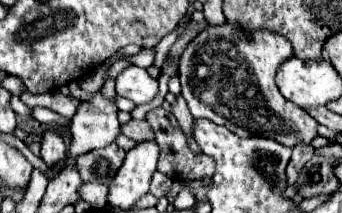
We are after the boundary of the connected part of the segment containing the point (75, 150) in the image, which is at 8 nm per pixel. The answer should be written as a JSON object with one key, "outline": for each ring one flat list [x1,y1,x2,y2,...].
{"outline":[[96,93,90,103,82,103,70,121,72,145,68,147,64,161,60,161,60,165,50,167,46,175,62,171,70,163,70,159,74,163,76,157,114,143,120,133,116,115,118,109,114,101,104,99,100,93]]}

